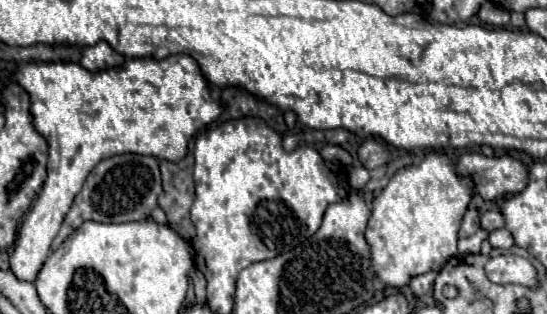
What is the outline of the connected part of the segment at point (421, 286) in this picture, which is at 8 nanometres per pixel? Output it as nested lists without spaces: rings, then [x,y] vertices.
[[[429,271],[429,273],[423,273],[423,275],[413,277],[413,279],[411,279],[411,283],[409,283],[409,287],[411,287],[413,295],[415,295],[415,297],[425,295],[425,293],[431,289],[431,285],[433,285],[433,281],[435,281],[435,277],[437,277],[437,275],[439,275],[437,271]]]

